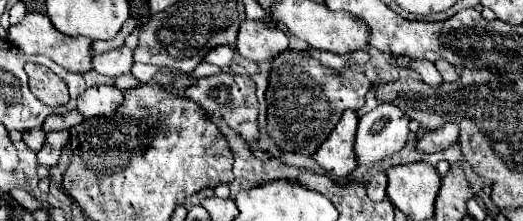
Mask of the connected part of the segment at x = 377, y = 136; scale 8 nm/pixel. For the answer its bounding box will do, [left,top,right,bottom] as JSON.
[357,103,409,163]

